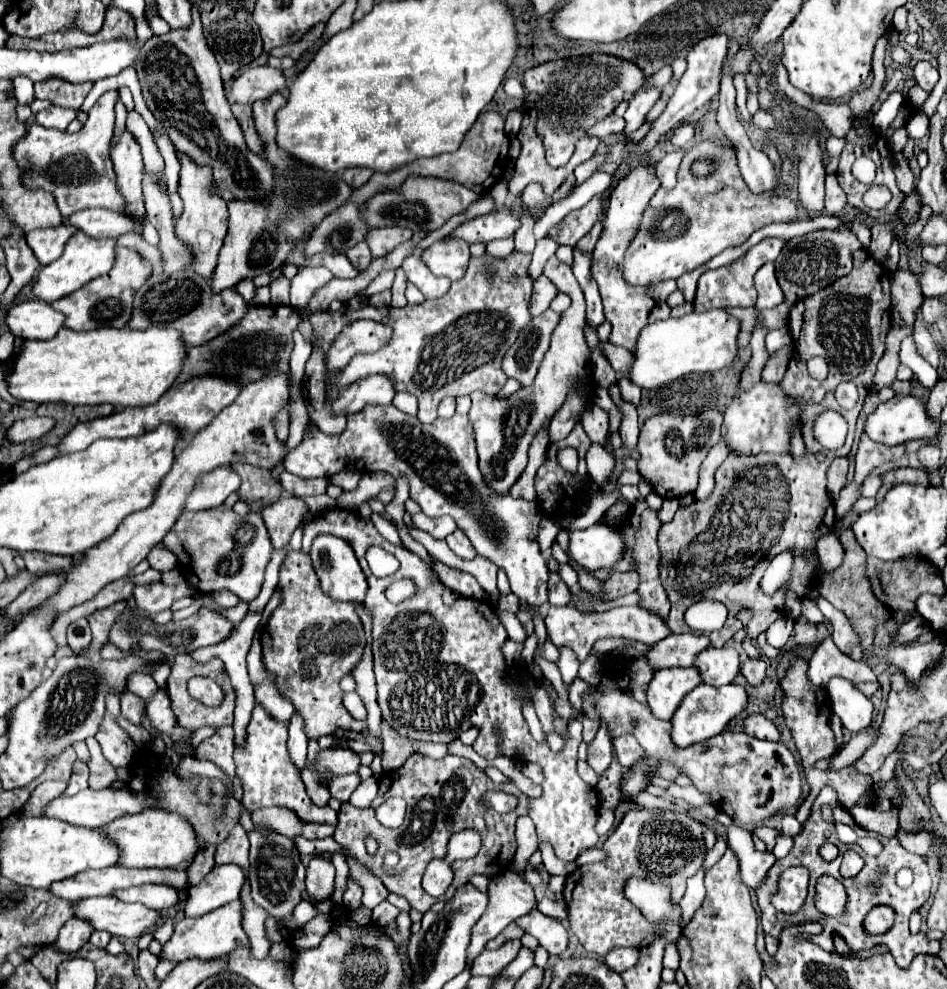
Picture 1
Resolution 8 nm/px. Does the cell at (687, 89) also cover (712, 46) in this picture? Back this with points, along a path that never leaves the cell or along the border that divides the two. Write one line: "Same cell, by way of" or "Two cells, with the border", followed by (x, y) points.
Same cell, by way of (694, 75)

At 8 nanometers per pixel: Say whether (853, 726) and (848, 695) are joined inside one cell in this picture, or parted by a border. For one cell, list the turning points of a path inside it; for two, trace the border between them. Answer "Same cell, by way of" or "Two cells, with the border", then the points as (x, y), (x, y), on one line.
Same cell, by way of (853, 711)

